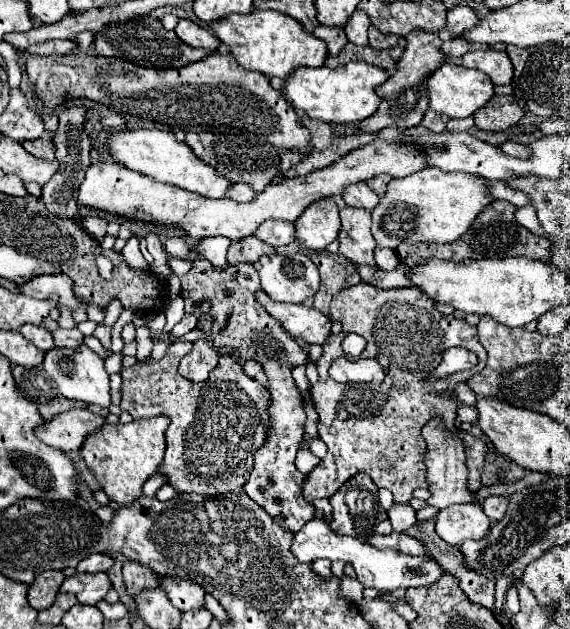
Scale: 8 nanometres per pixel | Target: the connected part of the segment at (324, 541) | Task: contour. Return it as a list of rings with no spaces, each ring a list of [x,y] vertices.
[[[313,518],[309,520],[293,538],[295,542],[291,544],[293,556],[301,562],[313,562],[317,558],[327,558],[327,560],[343,560],[353,564],[359,582],[365,588],[375,588],[379,592],[393,592],[397,588],[411,588],[411,586],[423,586],[431,584],[437,580],[443,572],[443,568],[435,560],[425,560],[419,556],[409,556],[401,554],[395,550],[379,550],[375,546],[369,546],[367,542],[361,542],[351,536],[339,536],[335,534],[329,524],[323,518]]]

